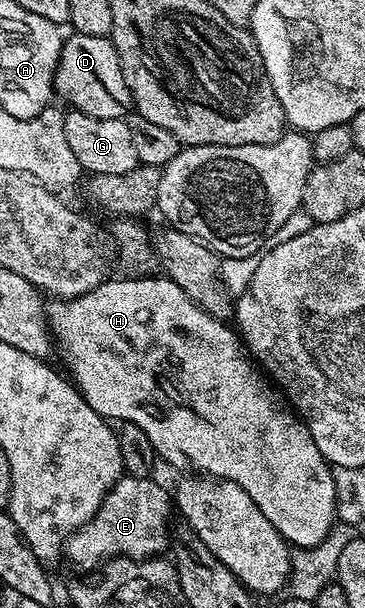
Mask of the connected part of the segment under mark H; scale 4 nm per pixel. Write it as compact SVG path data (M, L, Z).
M131 275L128 276L131 277L128 281L108 279L85 295L70 299L55 299L46 306L47 328L51 330L54 348L63 356L63 361L67 364L66 372L70 380L85 399L85 403L93 407L93 411L97 411L112 422L128 421L141 427L141 431L149 435L149 443L153 443L156 458L160 462L168 461L175 469L191 468L187 470L212 479L237 483L237 487L241 487L241 491L245 491L245 495L249 495L249 499L253 499L253 503L261 507L261 515L265 515L265 519L273 523L273 527L283 536L288 546L296 550L317 547L330 535L337 521L334 477L332 466L328 465L321 451L317 451L317 443L313 443L313 435L309 435L307 425L299 420L289 408L288 402L273 388L272 382L260 372L256 362L249 356L238 332L230 324L218 321L216 317L210 317L201 307L197 307L197 303L193 303L193 299L189 299L189 295L185 295L185 291L181 291L181 287L177 287L177 283L173 283L168 277L151 276Z

